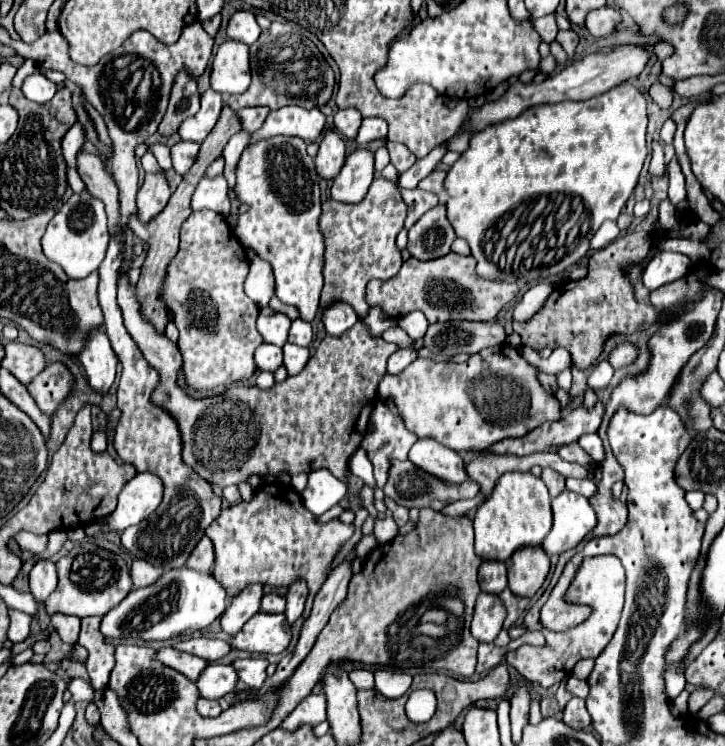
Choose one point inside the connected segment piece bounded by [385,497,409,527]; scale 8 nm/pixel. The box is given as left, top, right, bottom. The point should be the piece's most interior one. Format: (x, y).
(401, 516)

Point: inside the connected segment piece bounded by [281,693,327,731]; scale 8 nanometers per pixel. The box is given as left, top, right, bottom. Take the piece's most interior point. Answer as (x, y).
(311, 710)

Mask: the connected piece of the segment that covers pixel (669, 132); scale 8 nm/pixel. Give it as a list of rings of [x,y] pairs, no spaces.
[[[667,119],[660,130],[660,138],[666,144],[673,143],[674,135],[676,131],[676,124],[673,123],[673,119]]]

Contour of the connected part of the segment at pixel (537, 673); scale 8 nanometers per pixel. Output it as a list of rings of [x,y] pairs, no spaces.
[[[621,573],[621,589],[619,589],[619,595],[615,591],[605,591],[603,595],[599,593],[595,605],[591,605],[593,607],[593,613],[591,613],[589,619],[585,619],[577,627],[567,629],[563,633],[549,631],[551,637],[547,637],[547,641],[545,641],[543,647],[523,645],[515,653],[507,653],[507,663],[513,665],[519,671],[521,677],[525,677],[527,681],[539,683],[543,687],[567,679],[569,673],[571,673],[571,669],[575,667],[575,663],[579,659],[585,659],[585,657],[593,657],[595,659],[605,649],[605,645],[611,641],[611,637],[613,637],[615,629],[617,629],[619,617],[621,617],[623,601],[625,601],[625,573]]]

